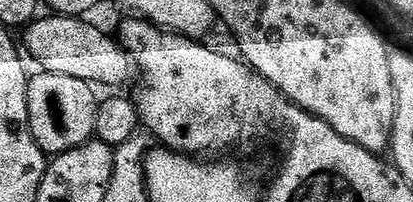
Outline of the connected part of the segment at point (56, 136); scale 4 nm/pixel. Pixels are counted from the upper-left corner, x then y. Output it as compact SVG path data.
M45 70L39 73L39 76L29 77L28 86L28 122L36 146L40 146L47 157L53 158L95 139L94 127L100 103L99 97L94 97L95 89L80 78L68 78L68 74Z

